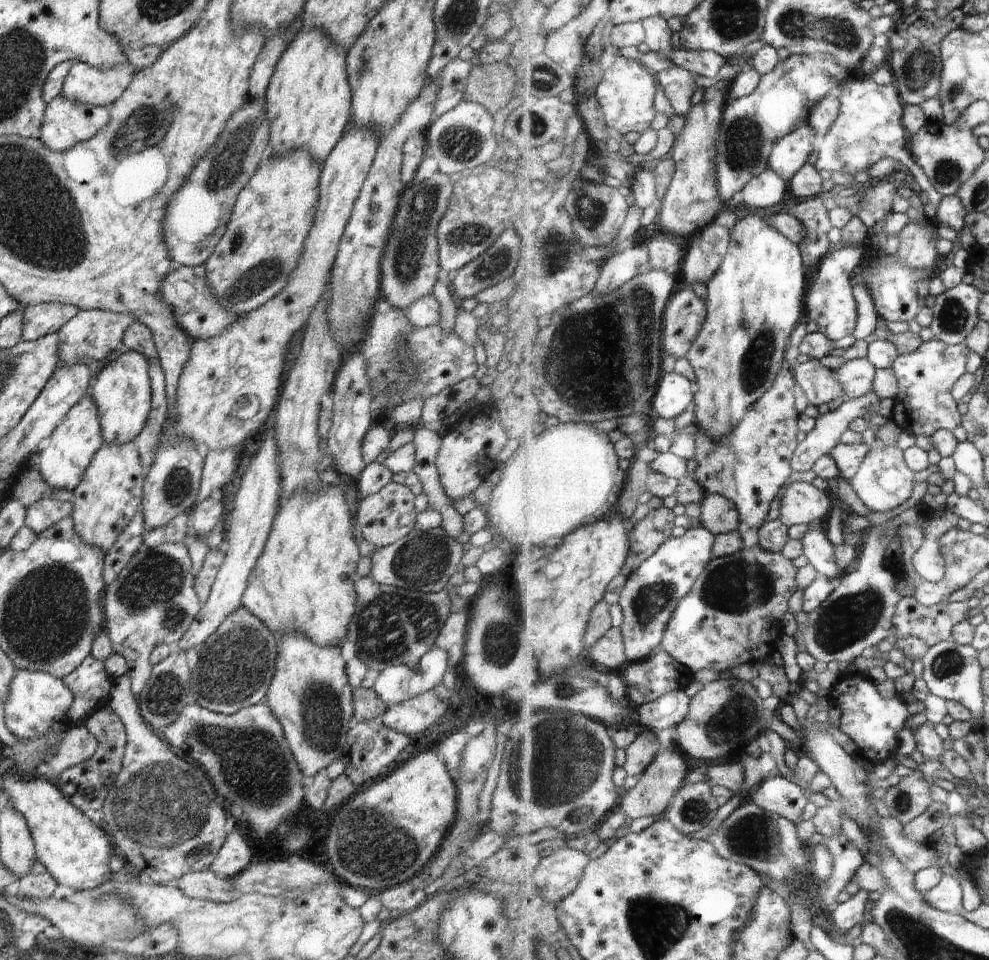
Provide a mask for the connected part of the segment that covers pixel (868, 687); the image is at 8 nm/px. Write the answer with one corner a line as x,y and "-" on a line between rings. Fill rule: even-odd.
840,674
838,686
836,683
829,693
829,704
839,708
842,712
839,729
857,743
864,750
864,755
874,763
894,757
900,742
900,732
906,729
911,713
907,703
901,696
884,698
878,692
877,684
868,678
866,674

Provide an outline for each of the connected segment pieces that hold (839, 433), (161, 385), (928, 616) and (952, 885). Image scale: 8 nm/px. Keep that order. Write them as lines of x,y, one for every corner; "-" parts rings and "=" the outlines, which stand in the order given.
873,391
862,398
845,401
839,409
823,414
817,420
815,429
800,442
792,462
793,470
795,472
812,470
822,456
830,455
830,452
842,443
844,432
851,429
854,420
864,418
868,411
878,412
882,402
884,399
=
146,358
146,360
150,364
152,410
148,414
144,429
140,430
140,434
136,436
134,442
138,445
143,470
147,473
151,469
157,454
157,452
154,452
154,448
160,442
160,436
163,434
164,422
167,419
168,402
165,394
165,375
160,362
157,358
154,358
154,360
=
905,597
896,610
893,634
899,638
922,638
930,647
953,640
954,628
967,620
970,612
965,602
924,606
916,598
=
946,874
940,885
926,894
926,902
936,910
959,914
964,908
964,886
958,878

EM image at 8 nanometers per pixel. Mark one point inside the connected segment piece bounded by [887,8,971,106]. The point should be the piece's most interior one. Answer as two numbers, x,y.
916,60

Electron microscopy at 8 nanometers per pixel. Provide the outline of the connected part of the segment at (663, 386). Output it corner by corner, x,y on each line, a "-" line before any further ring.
676,372
664,373
653,409
664,419
677,419
693,409
696,389
696,383
690,382
686,376

